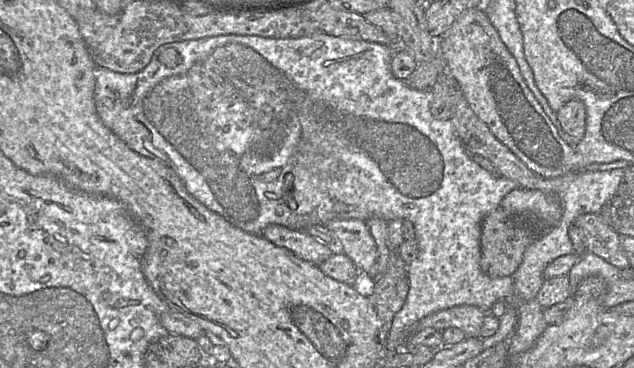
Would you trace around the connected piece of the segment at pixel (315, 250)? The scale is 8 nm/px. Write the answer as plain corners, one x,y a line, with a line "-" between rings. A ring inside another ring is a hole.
278,224
268,225
262,236
276,246
286,248
298,258
320,265
333,252
305,230
294,230

